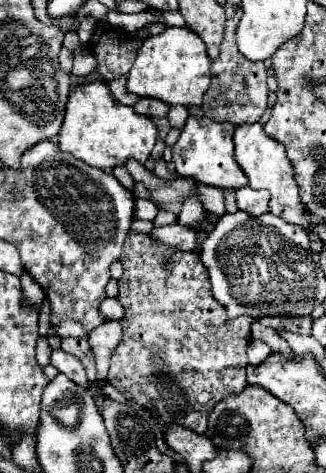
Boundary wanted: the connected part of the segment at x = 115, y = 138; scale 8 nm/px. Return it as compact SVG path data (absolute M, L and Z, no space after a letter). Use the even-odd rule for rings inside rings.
M91 81L81 83L71 91L65 105L63 127L57 135L57 145L91 167L111 171L115 165L123 165L127 157L145 163L155 145L155 137L157 127L149 117L135 113L133 107L119 105L113 99L107 83Z

